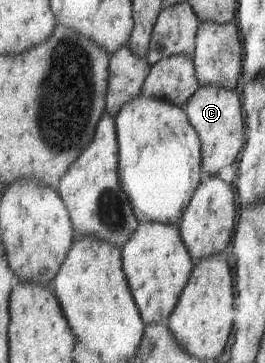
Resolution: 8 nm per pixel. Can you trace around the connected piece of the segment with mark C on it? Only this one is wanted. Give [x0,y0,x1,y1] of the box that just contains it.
[185,85,245,175]

